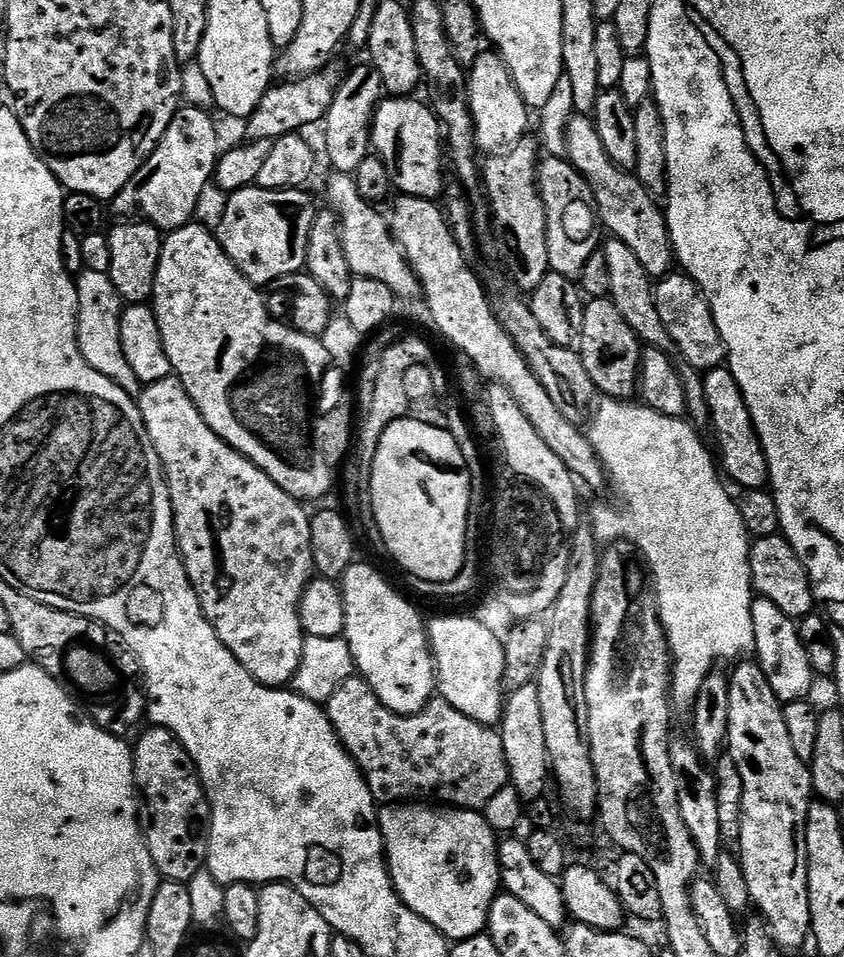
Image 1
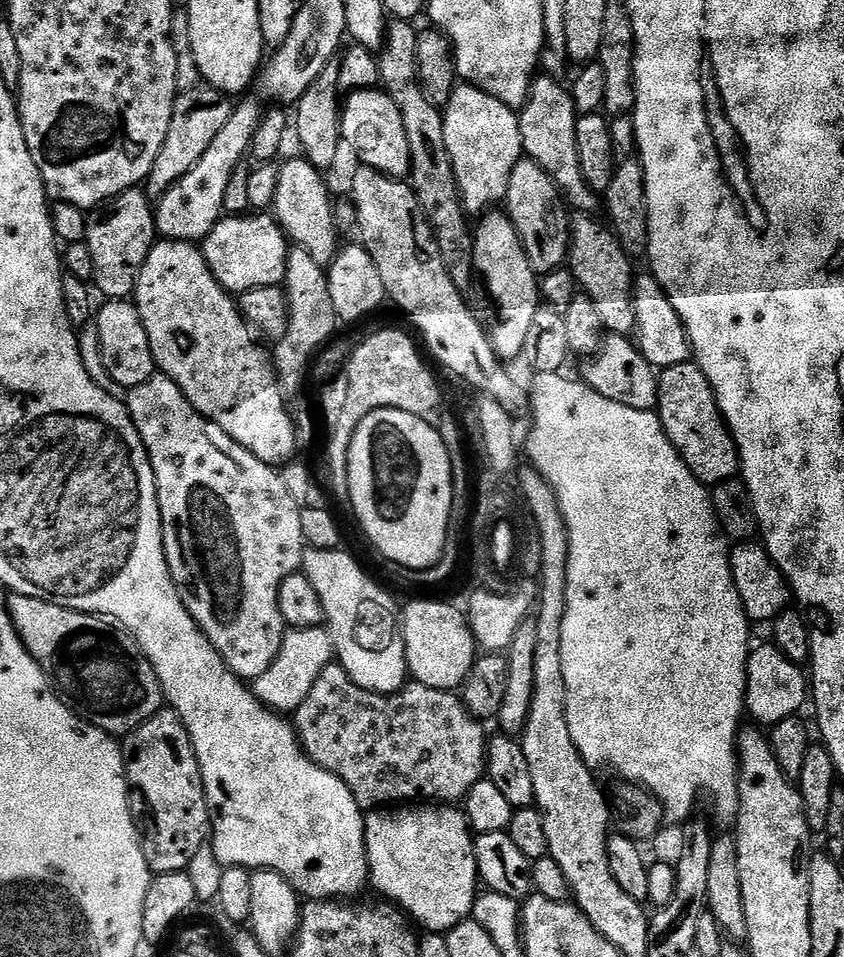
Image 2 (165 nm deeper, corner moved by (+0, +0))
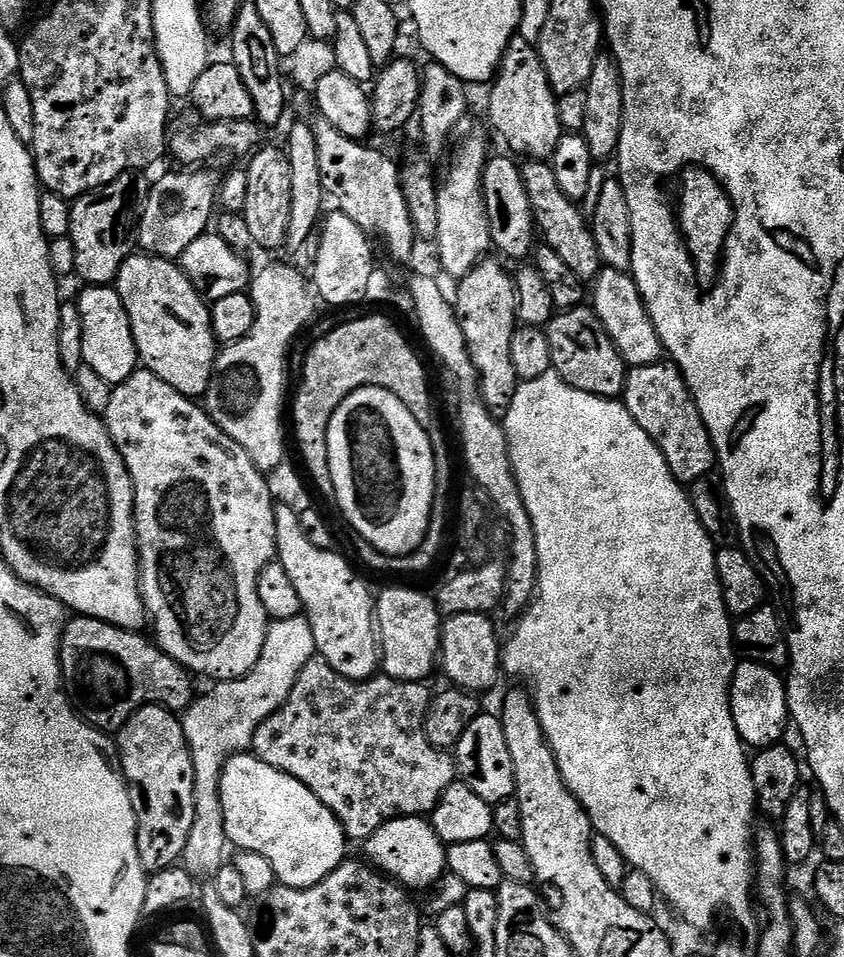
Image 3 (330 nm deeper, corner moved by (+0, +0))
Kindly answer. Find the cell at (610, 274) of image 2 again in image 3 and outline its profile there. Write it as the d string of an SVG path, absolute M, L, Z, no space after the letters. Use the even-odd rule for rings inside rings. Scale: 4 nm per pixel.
M527 161L521 167L521 173L527 197L530 198L532 216L535 218L537 229L545 245L554 250L570 270L576 271L581 280L593 281L601 272L602 265L597 243L594 242L591 227L585 215L572 200L558 190L558 182L549 163Z

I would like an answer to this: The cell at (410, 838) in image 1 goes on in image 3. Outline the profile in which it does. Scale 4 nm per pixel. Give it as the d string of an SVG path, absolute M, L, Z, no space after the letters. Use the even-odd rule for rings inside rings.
M400 816L386 822L372 837L363 841L363 855L379 871L399 882L405 889L428 888L439 884L448 867L448 849L434 830L431 819L423 816Z

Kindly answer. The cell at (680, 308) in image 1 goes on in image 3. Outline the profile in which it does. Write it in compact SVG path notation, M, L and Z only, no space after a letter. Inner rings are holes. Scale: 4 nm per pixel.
M604 268L596 275L591 285L590 304L600 320L600 325L620 351L620 356L629 369L661 363L665 355L664 343L658 338L658 330L654 330L654 322L646 310L644 299L633 276L628 272Z

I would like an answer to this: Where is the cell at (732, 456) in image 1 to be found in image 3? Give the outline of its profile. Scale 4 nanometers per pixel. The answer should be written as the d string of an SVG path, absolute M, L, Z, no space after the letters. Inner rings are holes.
M661 362L631 369L626 378L622 403L634 422L638 422L638 426L642 426L642 430L646 430L649 438L656 443L674 478L681 484L690 486L717 467L712 439L679 368Z

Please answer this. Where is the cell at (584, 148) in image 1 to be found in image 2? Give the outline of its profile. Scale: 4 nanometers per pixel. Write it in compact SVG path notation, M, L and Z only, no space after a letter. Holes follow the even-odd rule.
M540 74L533 79L532 89L528 92L528 100L524 107L519 109L520 129L522 130L522 146L524 156L533 160L560 188L560 194L575 211L580 214L595 213L595 208L601 207L601 197L582 178L582 166L578 166L578 142L574 142L574 130L576 129L576 103L572 101L572 93L559 80L553 80L547 74Z

